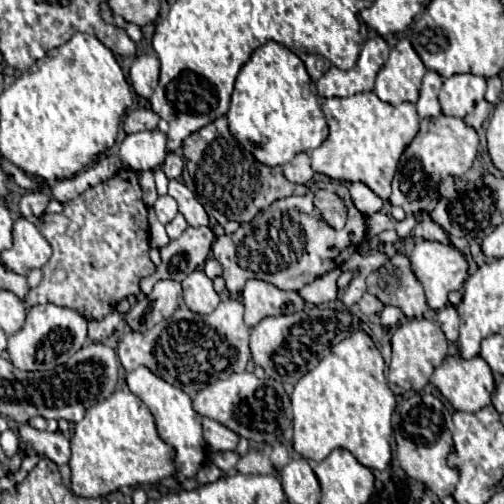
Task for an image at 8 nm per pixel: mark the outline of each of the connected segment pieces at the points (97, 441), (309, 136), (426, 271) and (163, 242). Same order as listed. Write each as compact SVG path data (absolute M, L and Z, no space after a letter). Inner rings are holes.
M117 388L105 402L99 402L97 406L89 408L85 412L85 418L75 424L75 432L71 436L71 490L77 496L85 498L99 498L105 494L111 494L123 486L139 486L139 484L155 484L167 476L173 474L173 448L167 446L155 428L153 416L145 402L137 398L129 390Z
M279 42L259 46L241 68L227 118L229 130L237 142L267 166L283 166L291 162L295 154L315 150L329 134L317 88L305 64Z
M419 240L415 244L415 250L409 256L413 272L417 274L417 280L421 282L425 296L427 296L427 304L433 310L441 310L447 306L447 294L451 290L459 290L467 278L467 260L463 258L463 254L453 248L451 244L441 244L441 242L429 242L429 240Z
M149 208L149 244L151 248L165 248L169 244L169 236L165 232L165 226L157 220L155 210Z

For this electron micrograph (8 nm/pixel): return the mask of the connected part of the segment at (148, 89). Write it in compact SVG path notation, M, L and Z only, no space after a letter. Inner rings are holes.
M143 54L139 56L129 72L133 90L141 98L149 98L157 86L159 80L159 58L155 54Z

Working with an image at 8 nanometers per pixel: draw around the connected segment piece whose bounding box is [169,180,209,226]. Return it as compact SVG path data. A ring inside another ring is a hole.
M169 180L169 196L177 200L179 212L185 216L189 226L207 226L209 218L199 204L197 196L179 180Z

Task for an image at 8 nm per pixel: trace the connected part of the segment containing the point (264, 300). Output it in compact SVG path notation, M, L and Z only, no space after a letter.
M249 280L243 290L245 324L257 326L267 316L293 314L305 308L303 298L297 292L285 292L263 280Z

